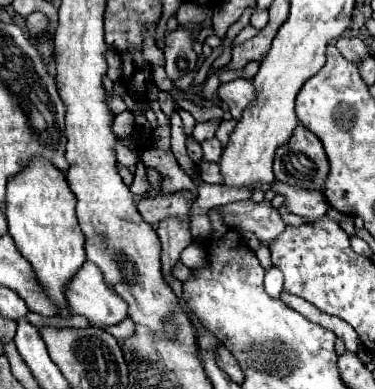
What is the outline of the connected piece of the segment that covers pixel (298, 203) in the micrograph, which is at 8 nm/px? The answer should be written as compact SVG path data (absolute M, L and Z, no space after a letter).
M277 181L273 183L273 189L285 197L285 207L291 213L303 217L305 223L321 219L329 209L329 203L323 193L317 195L317 191L297 191L297 187L285 187L285 183Z

